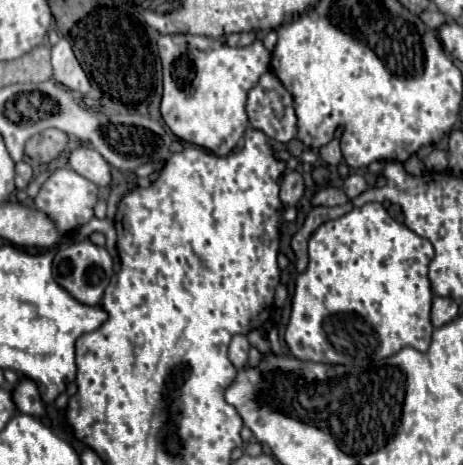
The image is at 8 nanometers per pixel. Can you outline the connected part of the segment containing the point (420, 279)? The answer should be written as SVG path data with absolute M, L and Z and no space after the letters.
M369 202L361 208L353 208L345 216L337 220L329 220L317 228L317 232L309 240L309 266L303 274L297 276L295 284L295 294L293 294L293 304L291 304L291 318L285 330L285 342L293 356L301 360L313 360L313 362L329 362L329 364L345 364L345 366L367 366L369 362L383 360L387 356L397 354L405 346L413 346L419 352L427 352L431 344L431 334L433 334L433 324L431 324L431 302L433 302L433 292L431 292L431 282L427 278L427 266L433 258L433 246L429 240L417 236L411 232L407 226L395 222L389 212L383 208L379 202Z

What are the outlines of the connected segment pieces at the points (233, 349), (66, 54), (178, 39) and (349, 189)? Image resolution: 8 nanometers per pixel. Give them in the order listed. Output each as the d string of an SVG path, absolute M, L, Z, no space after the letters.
M243 334L233 336L229 344L229 360L233 362L233 366L243 368L247 364L247 356L249 356L249 340Z
M61 38L53 48L51 48L51 64L53 64L53 76L59 84L73 92L89 92L89 80L87 74L83 72L81 64L77 62L69 40Z
M163 34L157 38L157 46L159 46L161 64L163 64L161 114L163 114L165 124L181 140L213 150L213 154L217 156L229 154L237 146L247 126L247 114L245 114L247 92L259 80L259 76L269 70L271 52L263 46L261 40L255 40L251 46L231 48L225 42L215 40L215 38L185 36L185 34Z
M351 174L351 176L345 180L345 184L343 184L343 190L345 190L345 194L347 194L351 200L357 198L359 194L363 194L367 188L369 188L369 184L367 184L367 180L365 180L361 174Z

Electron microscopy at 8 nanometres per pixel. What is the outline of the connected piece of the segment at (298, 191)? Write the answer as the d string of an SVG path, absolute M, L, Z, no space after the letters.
M291 170L281 182L281 200L283 200L283 204L293 206L295 202L299 202L303 192L305 192L303 176L297 170Z

